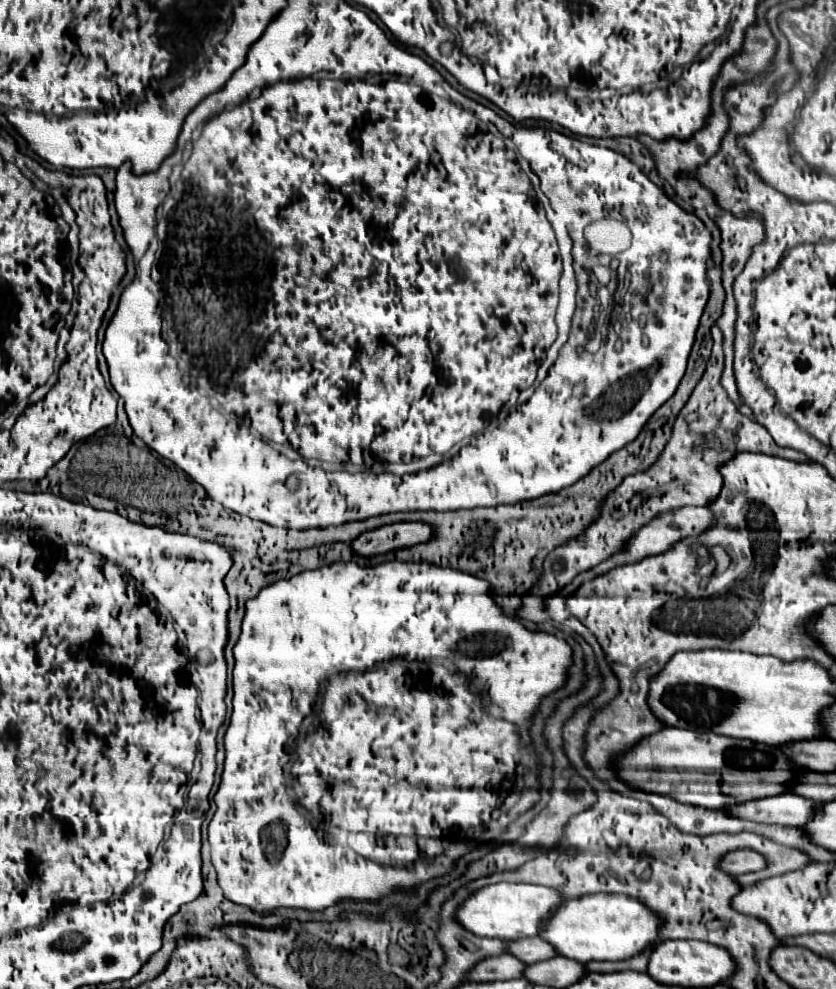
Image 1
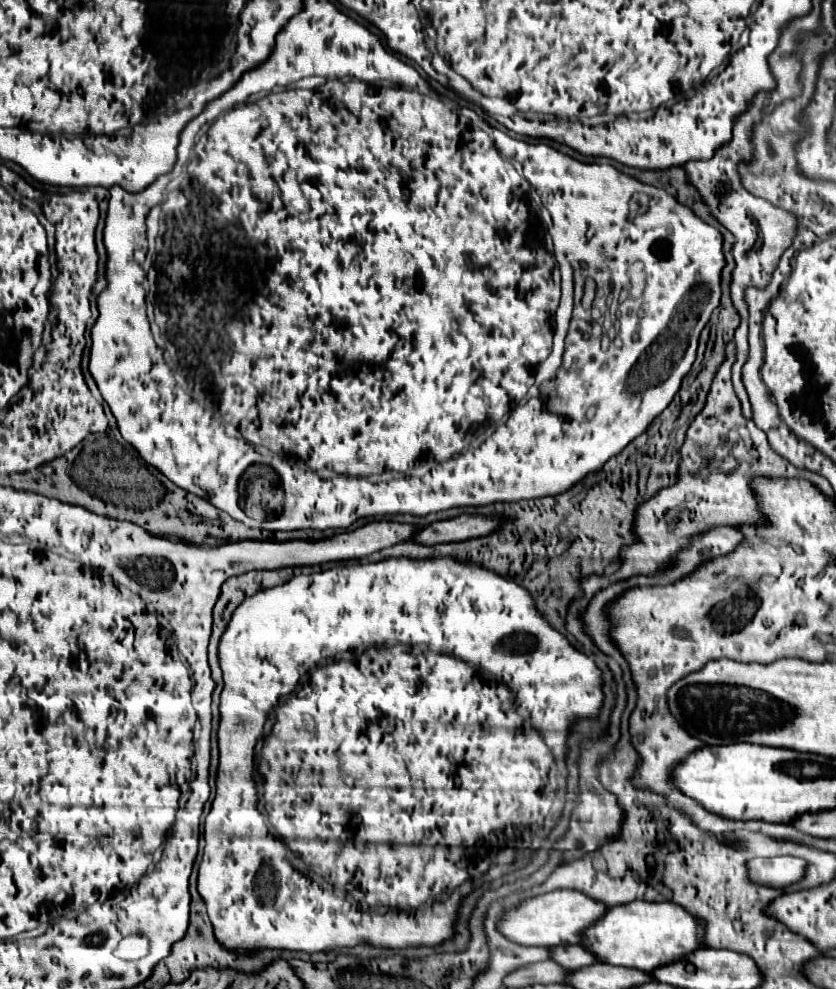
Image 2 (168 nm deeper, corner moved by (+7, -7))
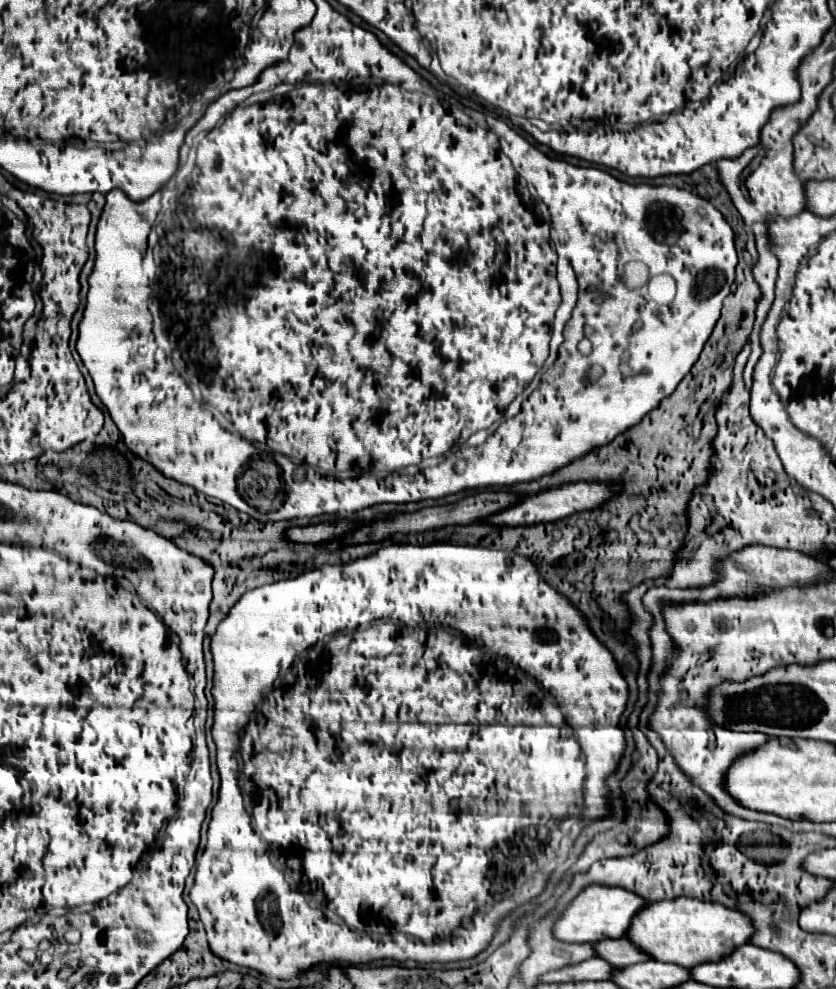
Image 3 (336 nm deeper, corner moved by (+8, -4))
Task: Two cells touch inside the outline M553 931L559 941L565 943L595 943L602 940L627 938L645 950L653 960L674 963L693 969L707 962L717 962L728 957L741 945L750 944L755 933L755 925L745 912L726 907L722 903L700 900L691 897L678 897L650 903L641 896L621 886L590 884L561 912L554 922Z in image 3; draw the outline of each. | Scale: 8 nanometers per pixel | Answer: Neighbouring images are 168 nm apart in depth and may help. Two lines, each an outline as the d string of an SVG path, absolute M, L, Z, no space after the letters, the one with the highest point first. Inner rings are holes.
M590 884L561 912L554 922L553 931L559 941L565 943L595 943L602 940L627 938L633 920L649 908L650 902L641 894L623 889L621 886Z
M678 897L649 904L633 920L627 939L645 950L653 960L674 963L693 969L707 962L728 957L741 945L750 944L755 925L745 912L726 907L722 903L691 897Z

